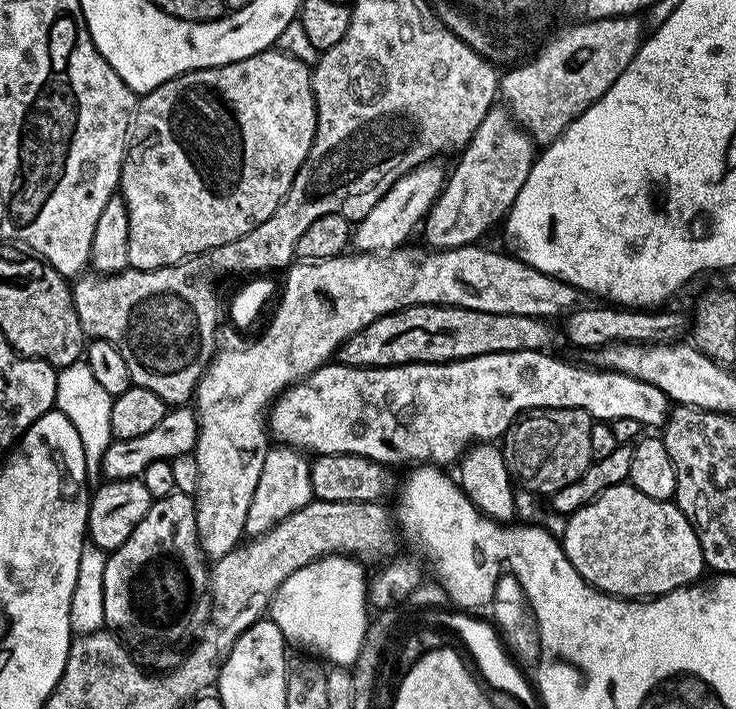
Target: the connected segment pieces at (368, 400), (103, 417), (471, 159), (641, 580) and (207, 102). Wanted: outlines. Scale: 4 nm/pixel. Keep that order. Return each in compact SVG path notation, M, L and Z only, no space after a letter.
M522 350L471 356L465 360L450 360L447 364L391 364L388 368L355 368L329 362L291 388L284 389L273 400L266 417L268 431L273 441L316 456L354 454L385 466L449 466L455 465L471 445L499 441L499 436L503 437L513 427L517 417L542 408L586 410L596 422L634 418L634 422L648 430L660 430L667 424L670 401L658 386L650 386L650 382L630 378L621 372L591 366L579 368L548 355L552 354Z
M79 360L57 371L54 406L57 411L66 414L71 424L78 430L78 436L82 441L83 457L86 459L88 481L92 484L101 479L101 460L114 439L110 426L113 399L113 396L107 394L106 390L95 381L87 361Z
M494 106L482 118L478 130L470 138L470 142L464 145L459 153L460 161L453 166L452 172L447 173L444 181L444 189L440 197L432 204L432 209L422 221L422 232L424 228L424 240L429 249L439 250L442 248L461 248L467 244L483 241L483 236L492 227L499 225L507 217L508 212L514 206L518 198L518 190L526 186L526 178L532 169L534 159L534 141L519 124L512 118L512 113L507 107Z
M627 482L610 486L598 494L586 506L567 517L568 525L564 528L562 543L566 558L582 574L582 578L599 592L608 596L619 596L622 600L642 600L654 596L665 596L674 590L695 584L706 572L702 558L702 546L692 524L682 514L682 510L672 500L646 498L642 490Z
M279 50L259 52L245 60L233 64L224 64L220 68L199 68L193 72L184 72L173 80L158 86L153 92L145 92L139 97L136 111L132 114L132 123L128 129L128 147L124 149L124 161L120 171L119 195L124 197L126 210L130 218L130 268L138 270L158 270L171 268L173 264L183 264L189 258L200 258L226 242L234 242L254 226L266 222L274 210L278 210L280 201L286 198L306 154L314 142L316 133L316 99L312 93L312 73L303 60L296 60Z

